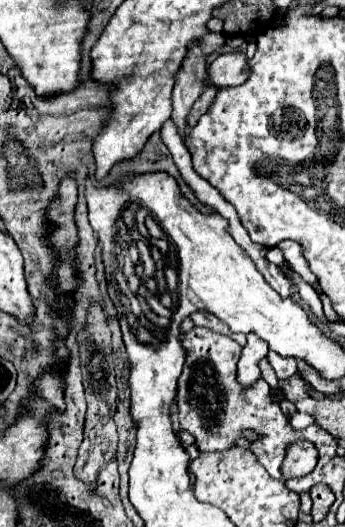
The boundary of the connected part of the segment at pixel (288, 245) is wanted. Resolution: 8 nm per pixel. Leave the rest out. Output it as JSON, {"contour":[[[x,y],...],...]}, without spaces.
{"contour":[[[283,240],[283,242],[279,242],[277,244],[279,248],[281,248],[281,252],[283,252],[283,256],[285,256],[285,260],[289,262],[289,266],[305,280],[305,282],[317,282],[317,278],[315,278],[315,274],[309,270],[309,264],[307,264],[307,260],[303,258],[303,254],[301,254],[301,246],[297,244],[297,242],[293,242],[293,240]]]}

